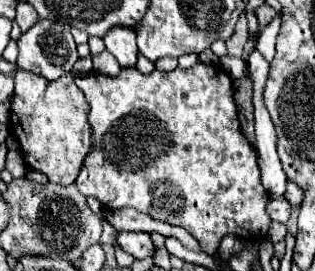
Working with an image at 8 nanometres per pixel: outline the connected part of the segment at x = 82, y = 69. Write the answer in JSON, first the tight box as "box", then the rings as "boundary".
{"box":[71,55,93,76],"boundary":[[[89,55],[85,58],[78,58],[74,64],[71,73],[75,76],[82,76],[90,73],[93,70],[92,57]]]}

